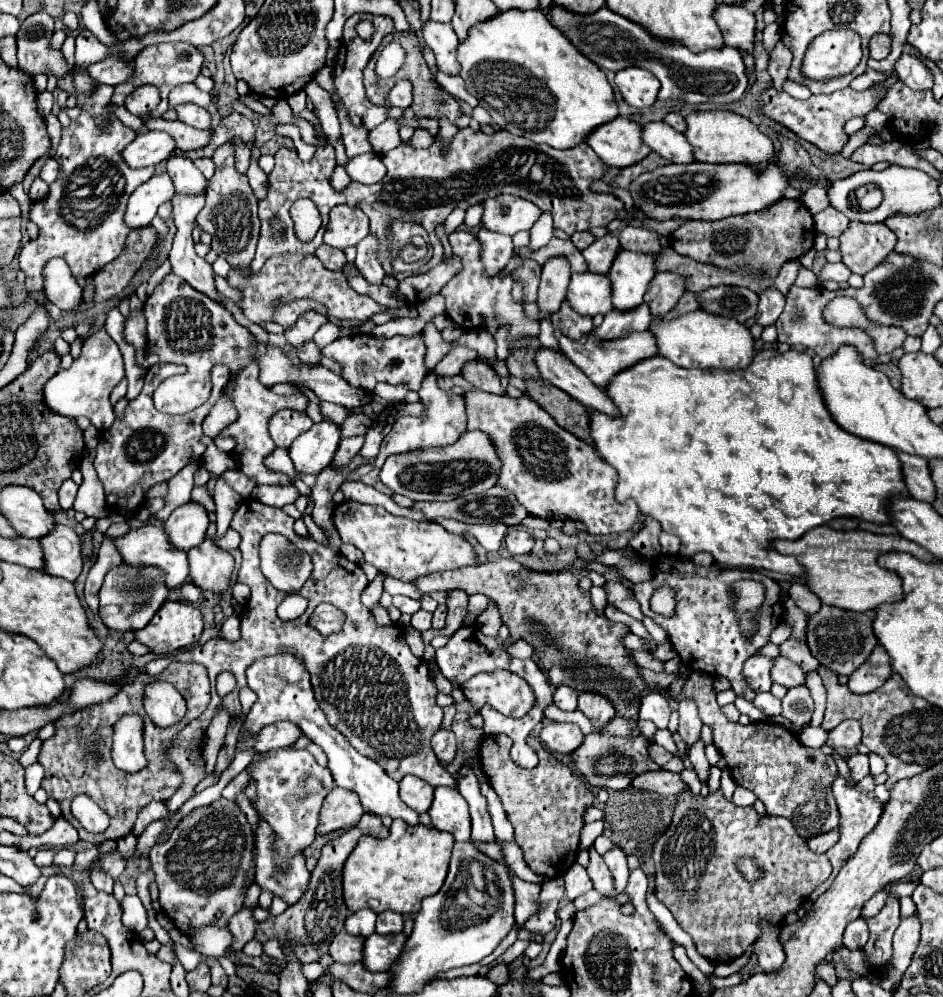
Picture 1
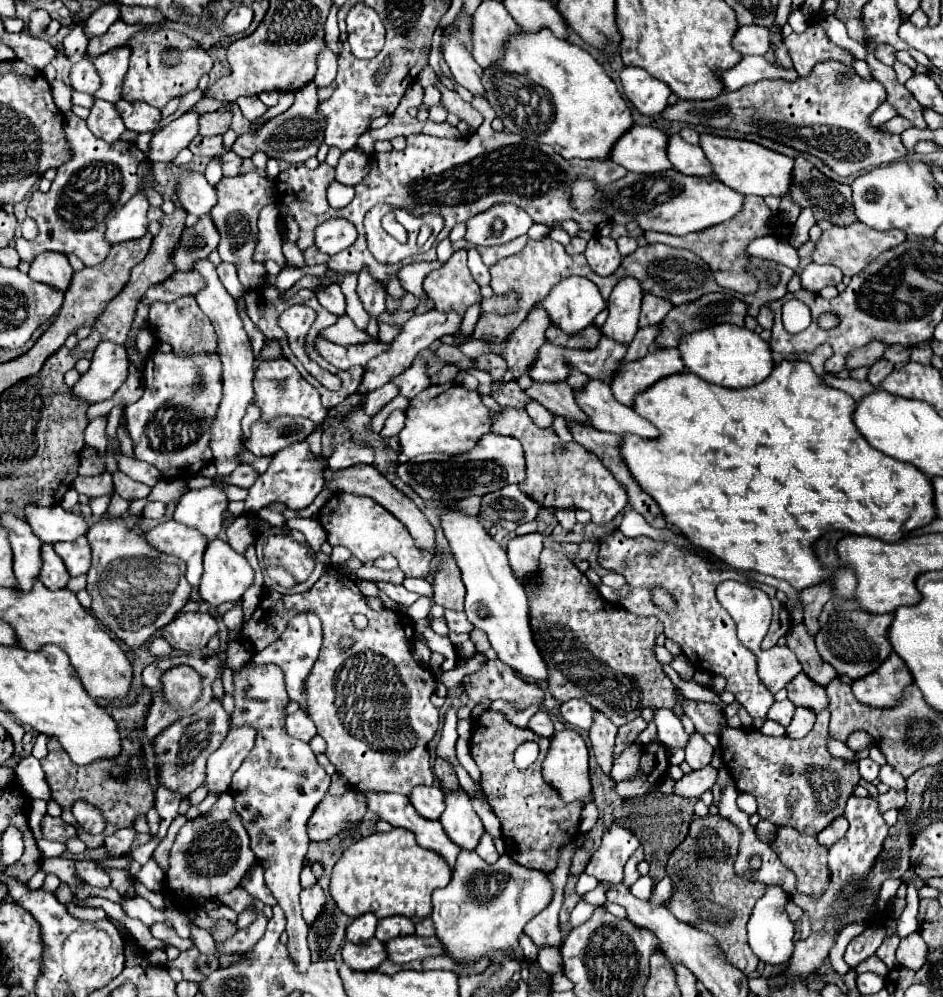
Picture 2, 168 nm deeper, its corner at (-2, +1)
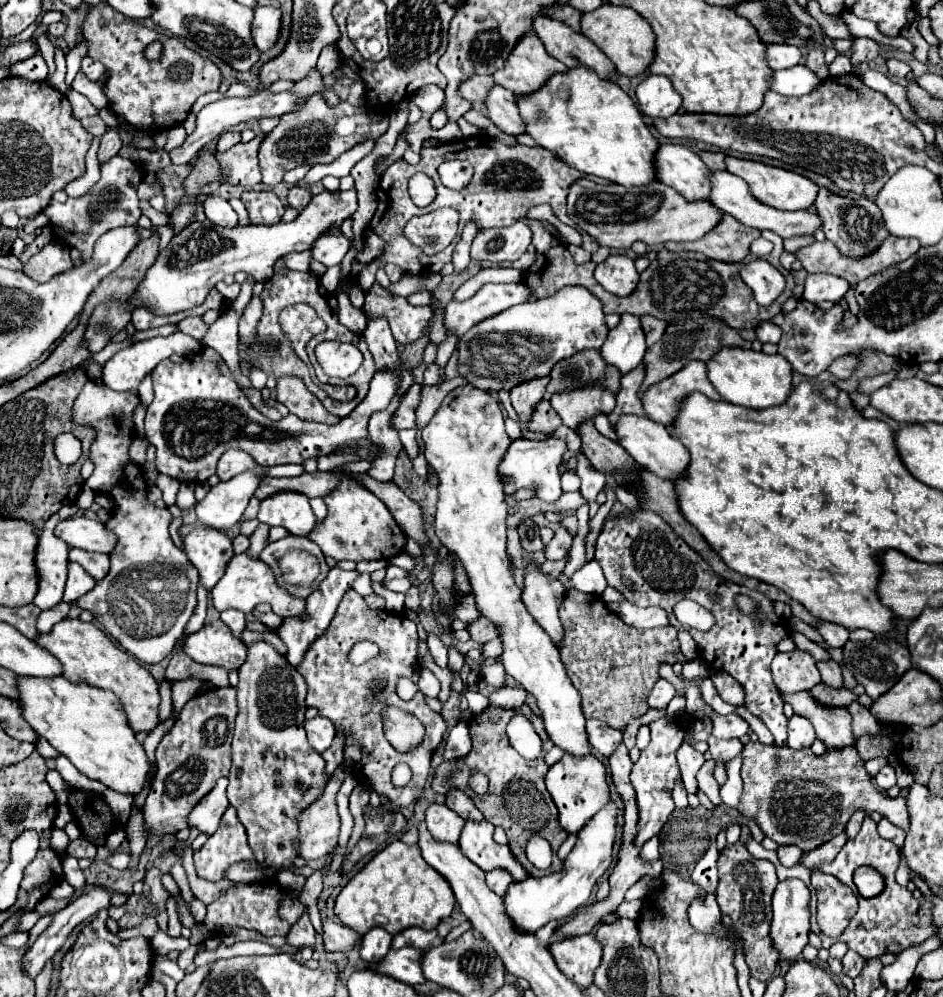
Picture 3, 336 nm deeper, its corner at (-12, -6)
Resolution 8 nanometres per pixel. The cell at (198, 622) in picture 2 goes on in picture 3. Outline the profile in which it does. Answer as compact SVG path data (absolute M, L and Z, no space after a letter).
M215 620L213 624L207 624L199 632L187 636L183 648L195 662L221 666L227 672L239 670L247 658L247 646L235 638L221 620Z

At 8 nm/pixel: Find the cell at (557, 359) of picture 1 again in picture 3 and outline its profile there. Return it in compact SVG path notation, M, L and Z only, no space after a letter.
M621 416L617 426L615 426L615 432L619 436L619 444L645 470L657 474L659 478L671 480L671 482L685 476L685 470L687 470L687 464L689 464L689 450L677 438L673 438L669 434L667 426L657 424L649 418L641 418L641 416Z

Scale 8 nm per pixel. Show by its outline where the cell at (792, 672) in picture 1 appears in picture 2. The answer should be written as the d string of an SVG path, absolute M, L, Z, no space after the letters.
M803 671L795 679L791 679L791 683L787 683L787 691L789 691L789 699L795 705L811 707L815 713L825 709L829 703L825 689L817 685L813 679L809 679Z

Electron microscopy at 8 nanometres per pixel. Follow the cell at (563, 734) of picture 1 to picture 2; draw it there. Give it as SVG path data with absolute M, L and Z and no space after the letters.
M563 729L551 737L549 753L543 761L543 779L569 801L585 799L591 791L587 745L577 731Z

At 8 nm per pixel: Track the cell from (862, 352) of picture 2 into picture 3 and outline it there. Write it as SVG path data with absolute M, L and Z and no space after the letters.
M851 354L851 356L845 356L845 358L837 358L833 360L833 366L829 366L829 374L833 374L835 378L839 380L847 380L857 368L857 358Z

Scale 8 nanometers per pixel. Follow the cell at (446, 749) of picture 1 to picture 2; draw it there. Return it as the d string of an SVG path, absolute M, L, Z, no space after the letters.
M435 757L433 773L441 781L441 787L443 789L457 789L459 787L459 781L457 781L457 775L455 775L455 769L453 769L453 763L449 759Z

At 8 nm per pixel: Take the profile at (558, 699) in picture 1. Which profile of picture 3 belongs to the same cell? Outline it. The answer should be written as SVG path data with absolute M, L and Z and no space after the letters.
M587 720L587 734L589 734L589 742L591 746L603 756L609 758L617 746L621 744L621 732L609 728L605 722L601 720Z

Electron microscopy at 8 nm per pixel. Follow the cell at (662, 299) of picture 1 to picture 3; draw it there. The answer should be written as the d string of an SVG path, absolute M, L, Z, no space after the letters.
M643 316L643 318L641 318L641 328L643 328L643 332L645 332L645 342L647 342L647 346L653 346L653 344L663 336L663 332L665 332L665 328L667 328L667 322L661 322L661 320L653 318L653 316Z

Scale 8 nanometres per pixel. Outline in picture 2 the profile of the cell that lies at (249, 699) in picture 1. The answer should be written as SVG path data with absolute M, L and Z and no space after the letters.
M245 665L233 673L233 683L235 711L231 721L235 727L253 725L257 729L257 741L253 751L235 771L229 793L233 795L235 809L251 837L251 849L265 869L265 883L285 913L285 933L289 935L287 951L295 967L299 967L299 971L307 971L311 953L307 947L307 923L303 923L299 907L299 873L311 845L307 835L307 819L311 819L315 807L327 795L331 777L317 763L309 743L293 739L285 733L285 707L289 701L279 667L265 665L249 669Z

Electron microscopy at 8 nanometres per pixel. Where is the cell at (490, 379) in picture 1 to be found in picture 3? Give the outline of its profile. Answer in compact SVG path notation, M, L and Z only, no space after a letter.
M539 402L535 412L533 412L533 418L529 422L529 430L543 432L543 434L553 434L559 426L561 426L561 418L549 406L549 402Z

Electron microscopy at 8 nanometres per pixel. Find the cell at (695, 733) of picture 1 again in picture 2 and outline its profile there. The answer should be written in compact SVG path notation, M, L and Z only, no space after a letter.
M699 731L691 733L685 747L685 761L691 765L691 769L701 769L709 765L711 755L713 755L713 747L705 741L705 737Z

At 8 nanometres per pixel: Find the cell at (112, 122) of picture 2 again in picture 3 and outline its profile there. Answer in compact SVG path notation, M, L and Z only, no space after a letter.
M109 128L105 132L105 136L101 138L101 146L99 146L99 152L97 152L97 158L99 158L99 164L107 162L109 158L117 156L117 152L121 150L121 140L119 140L119 134L115 132L115 128Z

